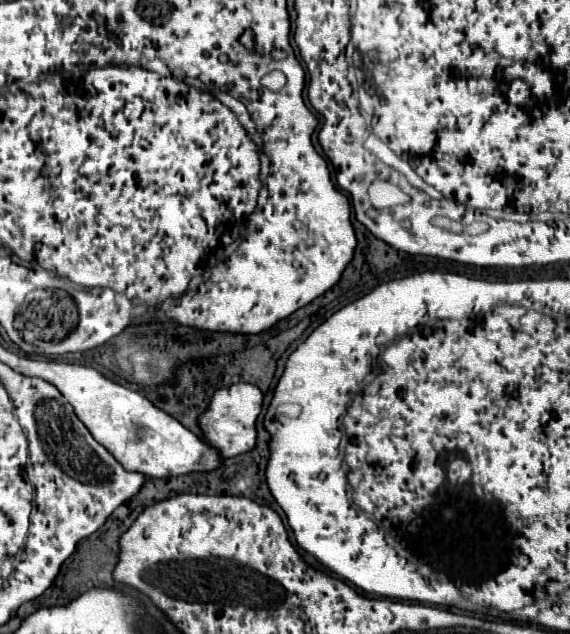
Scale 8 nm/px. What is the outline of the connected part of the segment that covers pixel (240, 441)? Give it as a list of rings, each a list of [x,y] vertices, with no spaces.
[[[231,384],[221,386],[213,392],[207,408],[199,414],[197,424],[203,432],[205,444],[213,446],[223,458],[233,458],[255,446],[255,422],[261,414],[261,390],[253,384]]]

